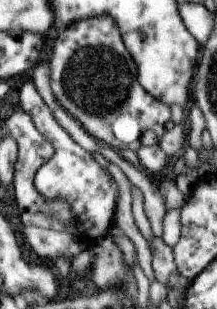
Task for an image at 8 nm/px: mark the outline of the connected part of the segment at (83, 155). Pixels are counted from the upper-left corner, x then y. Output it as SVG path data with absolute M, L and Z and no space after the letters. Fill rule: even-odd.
M30 80L24 82L20 88L19 105L21 110L32 119L36 130L50 141L53 148L53 155L34 173L34 188L42 198L60 197L67 200L71 211L75 214L67 231L76 235L87 246L93 245L95 238L108 233L108 226L114 223L116 183L106 175L89 152L80 148L62 130Z

